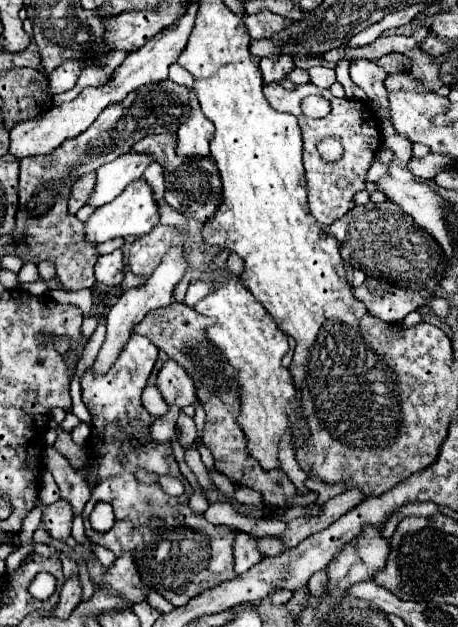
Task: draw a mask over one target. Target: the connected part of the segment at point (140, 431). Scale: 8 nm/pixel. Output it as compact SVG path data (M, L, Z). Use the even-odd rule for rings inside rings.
M132 334L128 344L124 346L124 350L120 352L114 368L110 368L110 372L106 376L92 376L90 370L82 376L82 402L86 404L86 408L90 410L90 414L94 418L94 430L92 430L86 452L90 454L90 458L98 458L96 460L98 462L98 482L96 482L96 488L92 490L92 498L88 500L82 516L84 516L85 534L92 536L94 544L100 544L100 546L112 550L114 554L122 554L126 550L138 550L136 564L138 564L142 582L150 590L156 590L160 596L164 596L170 604L186 606L192 598L196 598L204 590L210 590L210 588L238 576L234 572L234 558L232 558L234 534L230 534L228 526L214 526L214 524L206 522L202 514L192 512L186 502L186 494L172 498L166 492L140 492L140 484L134 478L134 470L138 466L142 466L154 474L160 474L160 476L162 474L180 474L176 468L172 446L168 442L164 442L164 444L152 442L152 438L148 434L148 426L152 424L154 418L144 410L142 402L140 402L142 390L146 388L146 382L156 364L156 358L158 358L158 348L148 338L144 338L140 334ZM96 502L110 502L114 508L114 514L116 514L116 524L104 534L94 532L88 522L88 516L90 516L92 508L96 506Z

